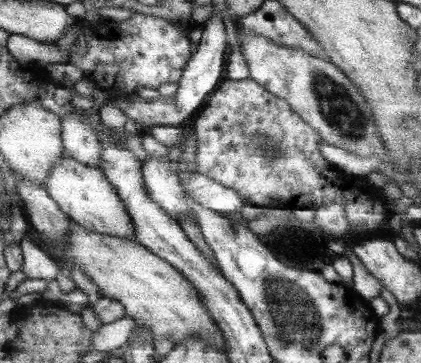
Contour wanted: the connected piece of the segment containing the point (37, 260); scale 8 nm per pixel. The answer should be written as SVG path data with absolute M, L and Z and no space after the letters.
M26 236L20 246L24 251L25 263L22 272L25 277L29 279L44 279L49 282L59 275L62 263L51 257L47 251L43 251L33 239L29 239Z

